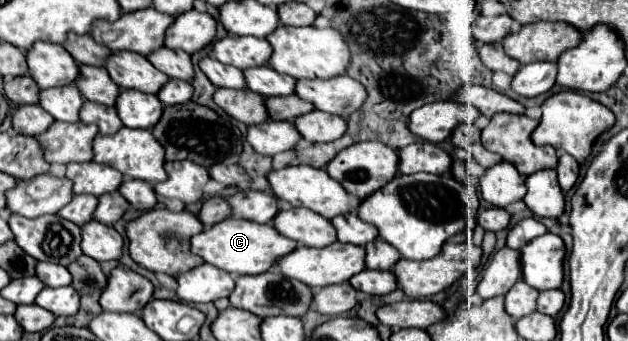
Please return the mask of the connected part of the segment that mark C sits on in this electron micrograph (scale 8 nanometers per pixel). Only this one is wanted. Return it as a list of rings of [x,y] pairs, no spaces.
[[[227,219],[219,225],[213,225],[191,239],[191,251],[203,257],[207,263],[231,273],[231,275],[259,275],[269,271],[277,259],[285,253],[291,253],[297,247],[295,241],[283,237],[273,225],[261,225],[247,219]]]

